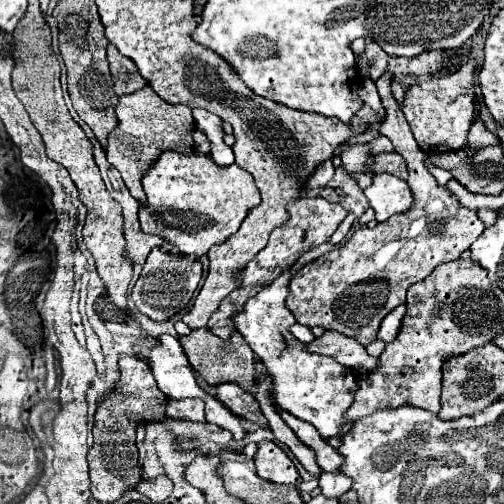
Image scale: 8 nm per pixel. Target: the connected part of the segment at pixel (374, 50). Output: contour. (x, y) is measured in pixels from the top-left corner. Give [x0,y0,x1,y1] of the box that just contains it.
[355,40,387,80]

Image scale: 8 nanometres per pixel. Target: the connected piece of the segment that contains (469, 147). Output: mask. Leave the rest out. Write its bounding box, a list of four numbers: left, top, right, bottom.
[461,118,499,152]

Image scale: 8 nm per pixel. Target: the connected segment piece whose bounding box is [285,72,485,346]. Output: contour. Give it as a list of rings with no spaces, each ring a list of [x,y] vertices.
[[[385,72],[375,84],[387,110],[379,132],[387,136],[395,152],[399,152],[407,166],[407,184],[413,192],[413,206],[405,214],[395,214],[375,228],[359,228],[339,248],[319,256],[305,264],[289,282],[287,306],[295,314],[299,324],[323,326],[325,330],[337,330],[345,336],[359,340],[363,346],[371,344],[377,336],[381,320],[399,304],[405,304],[405,292],[409,284],[427,278],[435,266],[457,260],[485,230],[475,210],[459,204],[459,200],[439,186],[435,178],[423,166],[423,152],[419,150],[409,124],[391,94],[393,74]]]

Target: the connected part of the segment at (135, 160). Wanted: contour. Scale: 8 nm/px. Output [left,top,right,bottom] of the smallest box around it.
[107,88,195,204]

